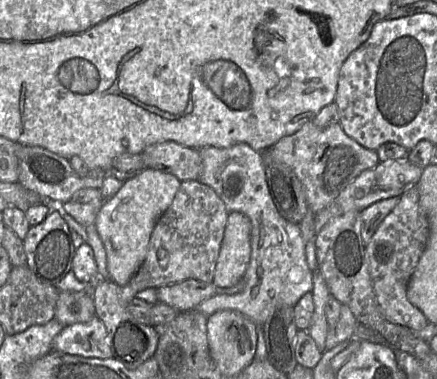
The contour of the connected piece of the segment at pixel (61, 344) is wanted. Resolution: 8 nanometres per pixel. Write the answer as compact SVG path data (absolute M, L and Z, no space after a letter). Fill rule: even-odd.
M97 316L86 323L63 327L53 340L53 351L84 358L113 358L106 328Z

